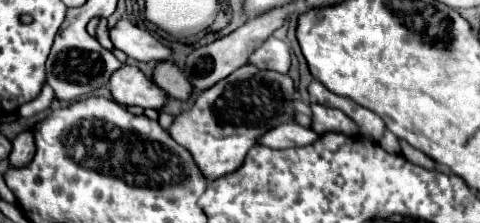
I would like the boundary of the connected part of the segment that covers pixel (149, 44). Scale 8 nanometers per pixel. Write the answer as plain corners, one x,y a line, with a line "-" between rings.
118,20
110,30
110,40
116,50
122,50
126,56
134,60
170,60
172,52
164,44
160,44
148,30
138,28
128,20

